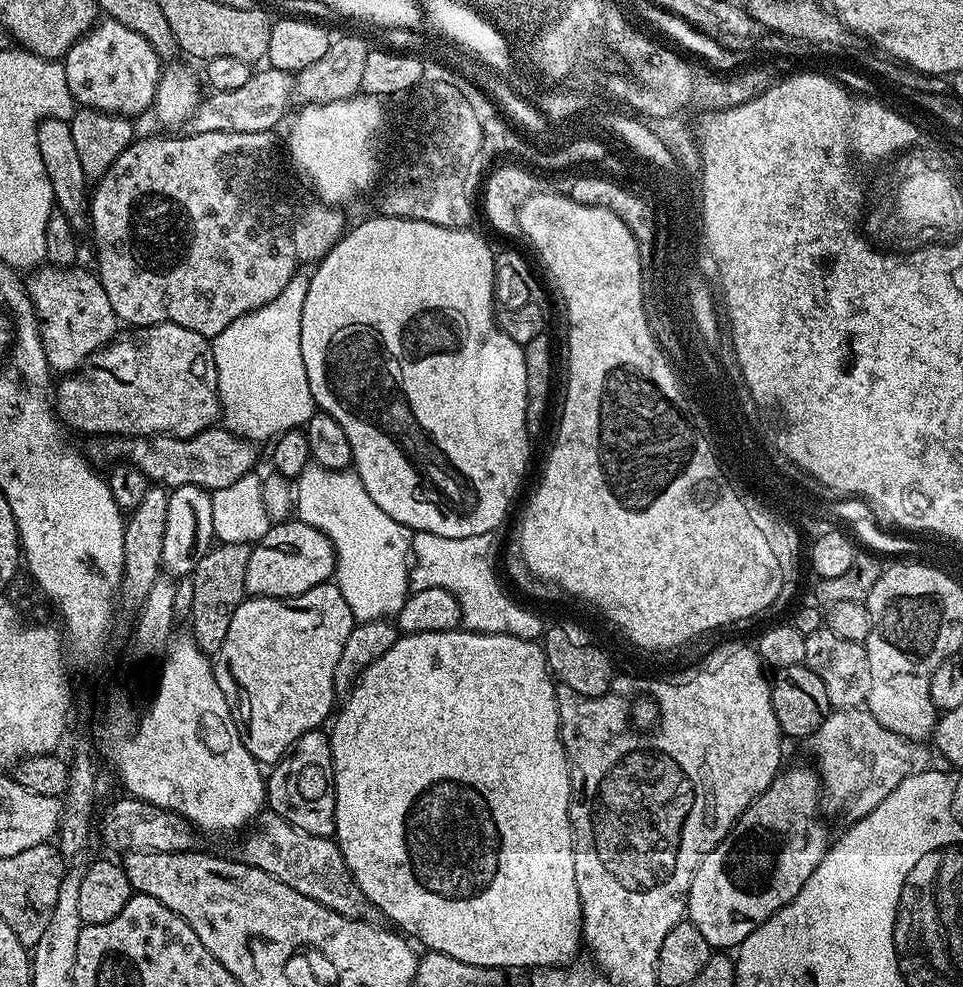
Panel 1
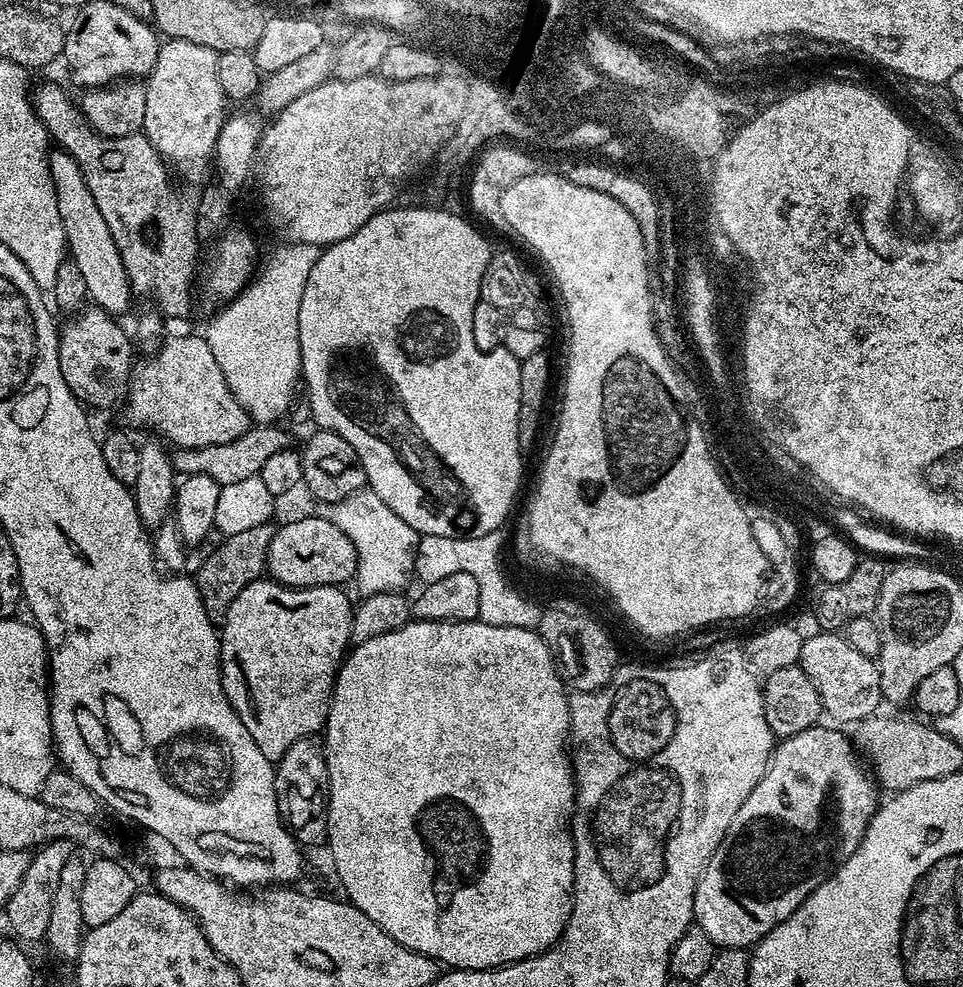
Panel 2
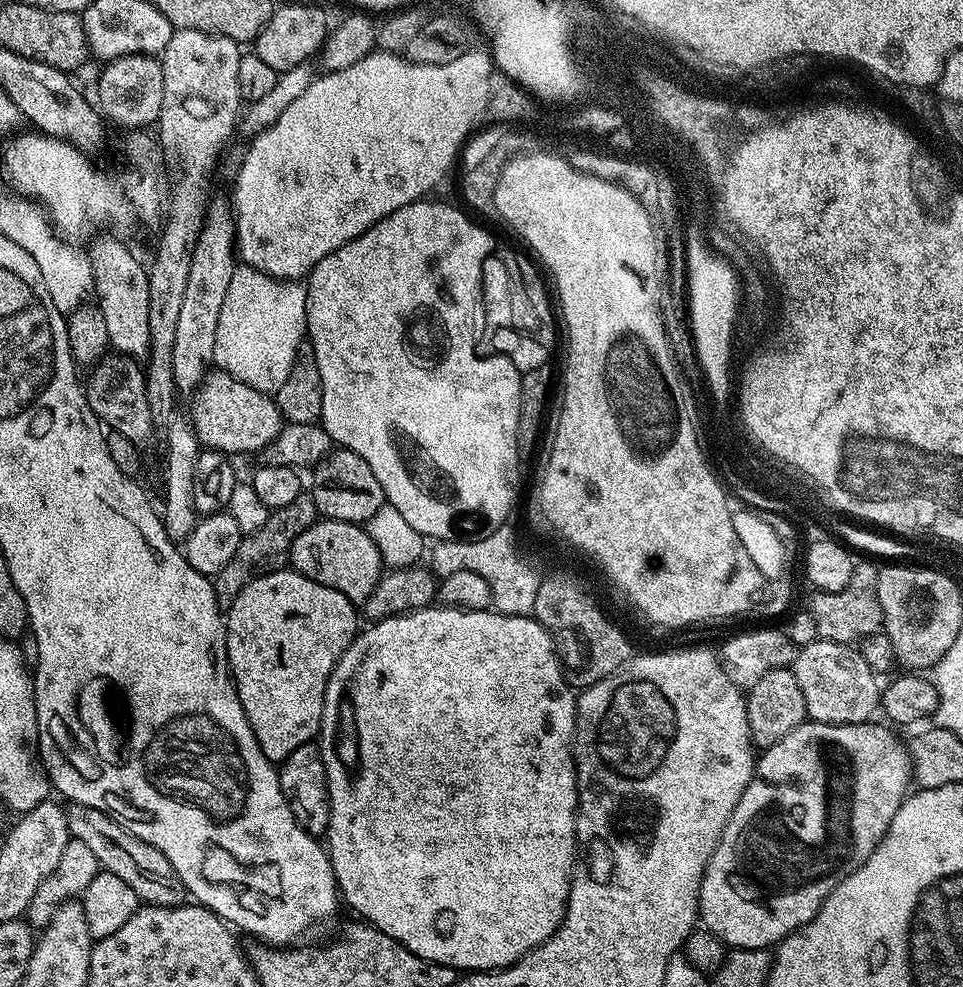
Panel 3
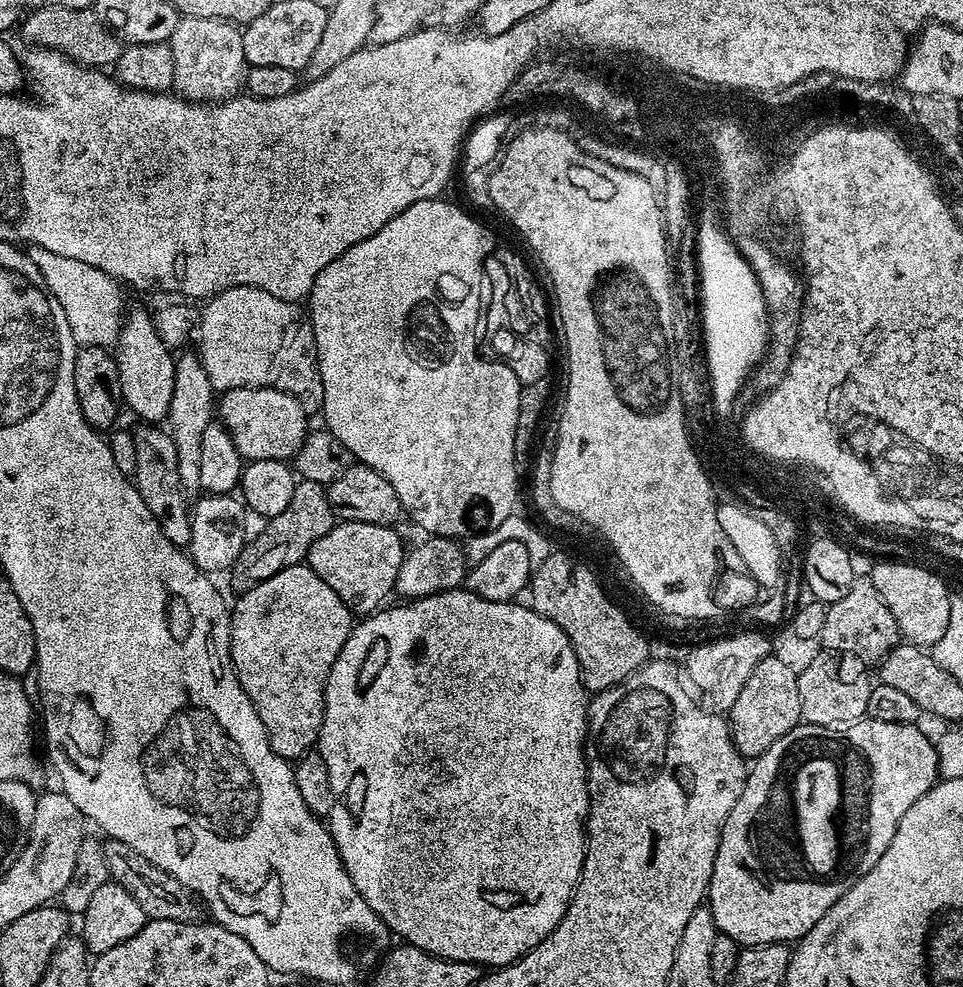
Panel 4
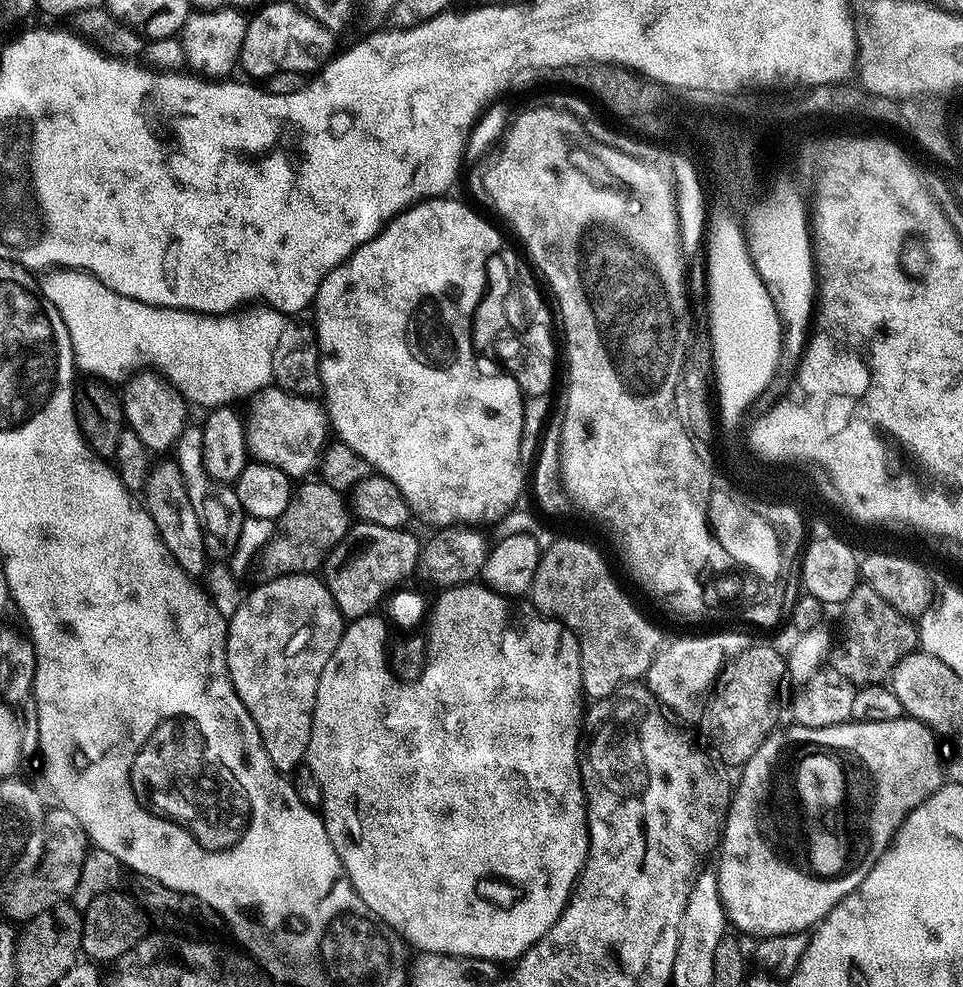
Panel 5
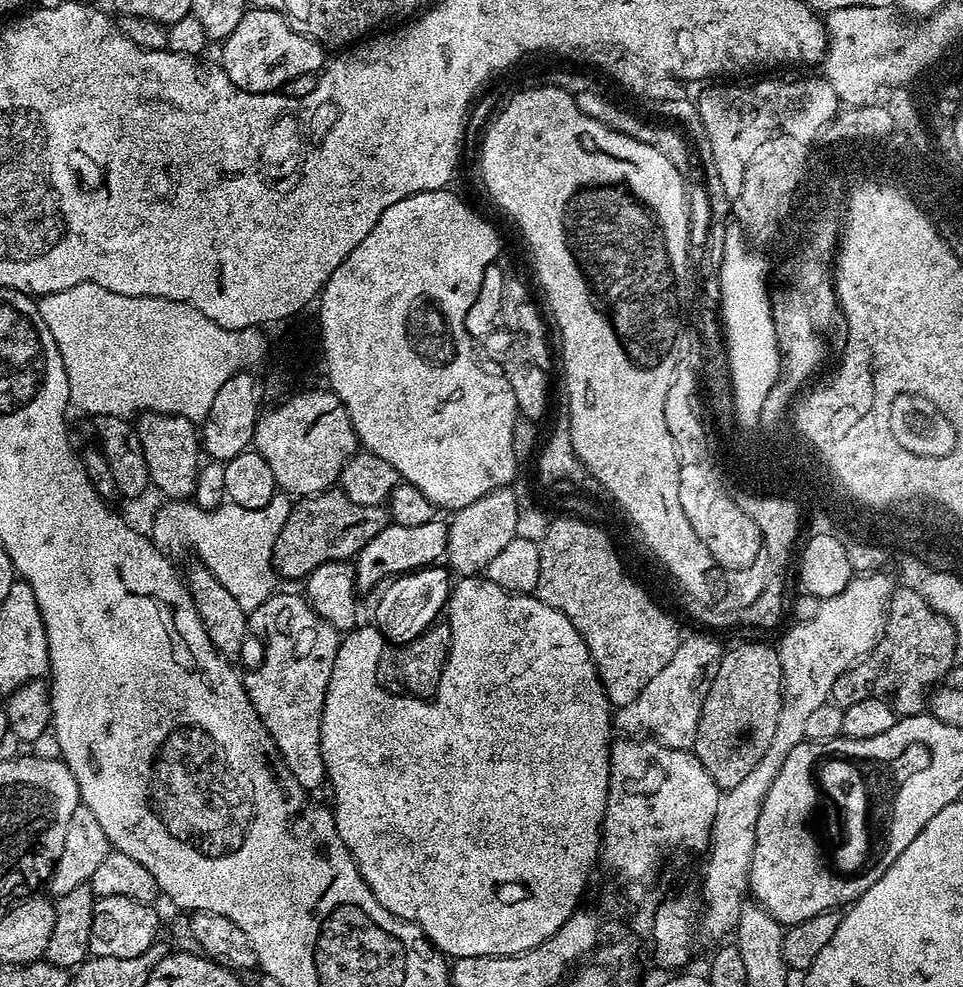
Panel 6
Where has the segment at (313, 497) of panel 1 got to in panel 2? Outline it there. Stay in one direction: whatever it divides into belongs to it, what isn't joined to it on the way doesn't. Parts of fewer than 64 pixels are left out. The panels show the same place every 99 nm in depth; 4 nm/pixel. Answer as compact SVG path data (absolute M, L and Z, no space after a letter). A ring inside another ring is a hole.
M361 490L333 504L324 504L322 515L342 534L354 542L356 551L356 574L354 585L361 597L374 596L383 592L398 592L407 589L408 579L413 579L416 571L416 547L420 536L378 494L371 490Z

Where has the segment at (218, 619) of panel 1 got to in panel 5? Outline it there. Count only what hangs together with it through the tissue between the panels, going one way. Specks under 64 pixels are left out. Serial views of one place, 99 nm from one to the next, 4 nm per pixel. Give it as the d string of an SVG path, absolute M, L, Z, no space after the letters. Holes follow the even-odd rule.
M312 482L301 483L304 485L301 488L299 485L293 491L291 502L288 503L286 510L280 515L278 527L259 553L258 561L260 560L260 568L265 572L263 574L265 577L289 576L299 572L315 573L317 570L323 569L325 560L344 541L344 536L350 527L350 519L348 520L350 504L345 493L332 489L330 485L323 482L308 483Z

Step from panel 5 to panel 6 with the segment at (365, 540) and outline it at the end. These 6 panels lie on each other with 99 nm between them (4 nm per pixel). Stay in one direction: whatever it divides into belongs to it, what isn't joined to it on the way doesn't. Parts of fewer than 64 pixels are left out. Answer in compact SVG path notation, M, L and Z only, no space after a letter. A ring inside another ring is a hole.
M443 519L422 522L422 526L402 526L389 523L354 558L357 589L379 589L385 582L416 569L435 565L445 559L448 550L448 526Z

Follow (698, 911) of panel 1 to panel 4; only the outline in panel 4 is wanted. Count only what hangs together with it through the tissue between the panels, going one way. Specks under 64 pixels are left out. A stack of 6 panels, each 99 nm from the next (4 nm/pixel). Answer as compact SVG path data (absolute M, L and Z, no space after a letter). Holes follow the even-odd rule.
M867 718L859 720L857 724L846 724L838 728L823 728L817 724L799 723L792 728L770 750L755 757L748 768L748 777L744 779L742 794L738 794L738 802L734 802L734 810L724 823L720 832L720 845L714 858L714 870L708 883L706 906L712 912L712 920L723 935L734 938L741 946L754 944L778 944L781 942L795 942L805 934L846 894L846 890L856 880L861 880L886 854L894 834L898 830L898 822L902 822L906 810L922 798L922 794L929 792L938 780L938 758L935 743L916 724L895 724L894 722L878 722Z

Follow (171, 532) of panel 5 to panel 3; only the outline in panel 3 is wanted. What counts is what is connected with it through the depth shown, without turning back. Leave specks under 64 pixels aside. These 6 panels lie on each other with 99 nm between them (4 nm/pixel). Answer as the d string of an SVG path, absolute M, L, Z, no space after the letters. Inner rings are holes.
M119 354L105 355L91 369L92 374L86 378L86 395L90 410L99 418L105 429L123 434L130 438L138 449L147 449L152 440L154 425L150 408L147 406L147 388L145 386L145 371L133 359Z

